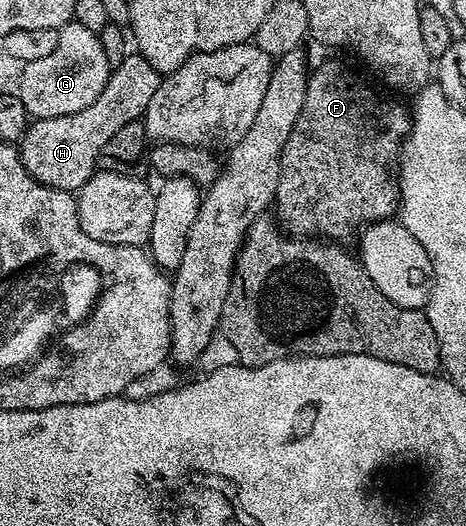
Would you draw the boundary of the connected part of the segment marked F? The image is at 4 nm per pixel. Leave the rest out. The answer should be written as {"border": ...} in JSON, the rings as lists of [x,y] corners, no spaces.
{"border":[[[330,60],[313,69],[308,82],[308,98],[304,98],[304,110],[300,110],[300,118],[296,118],[296,126],[292,126],[292,134],[288,134],[288,142],[284,142],[284,154],[280,158],[280,182],[274,195],[278,216],[276,220],[287,233],[299,238],[325,238],[330,242],[346,242],[350,235],[357,233],[363,226],[374,224],[379,220],[389,220],[400,208],[400,180],[396,169],[400,164],[400,153],[403,143],[410,134],[411,113],[402,104],[389,104],[386,100],[377,100],[370,88],[362,85],[362,80],[354,72],[349,72],[338,60]]]}

